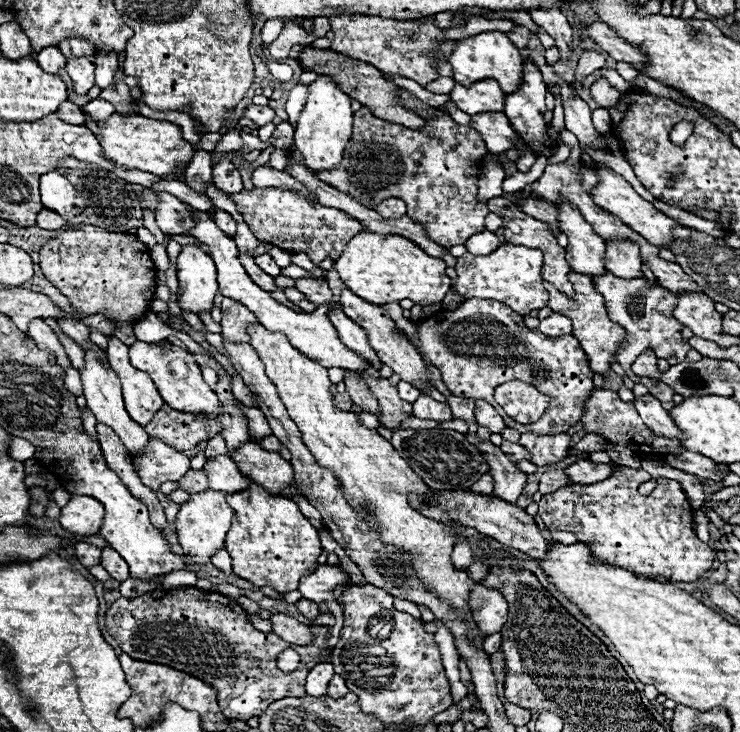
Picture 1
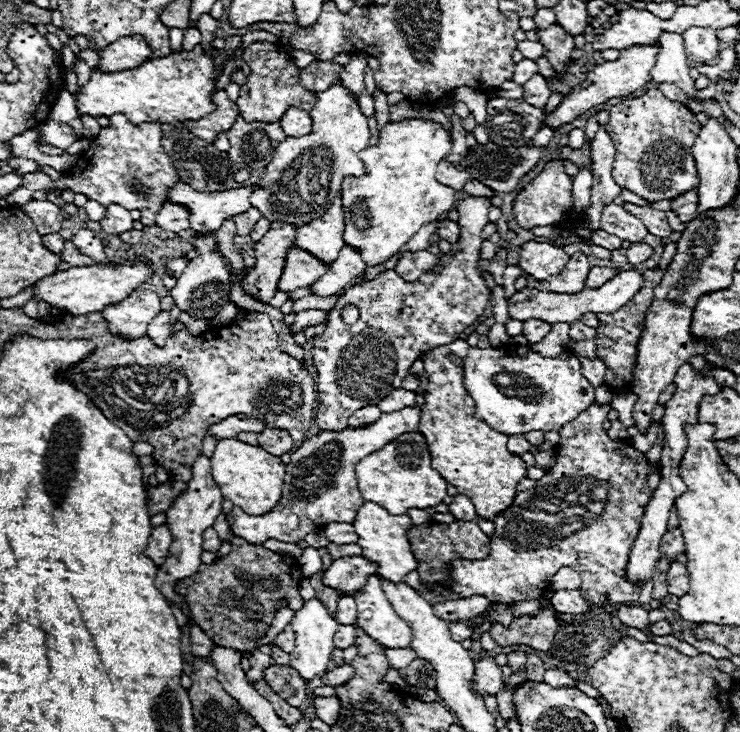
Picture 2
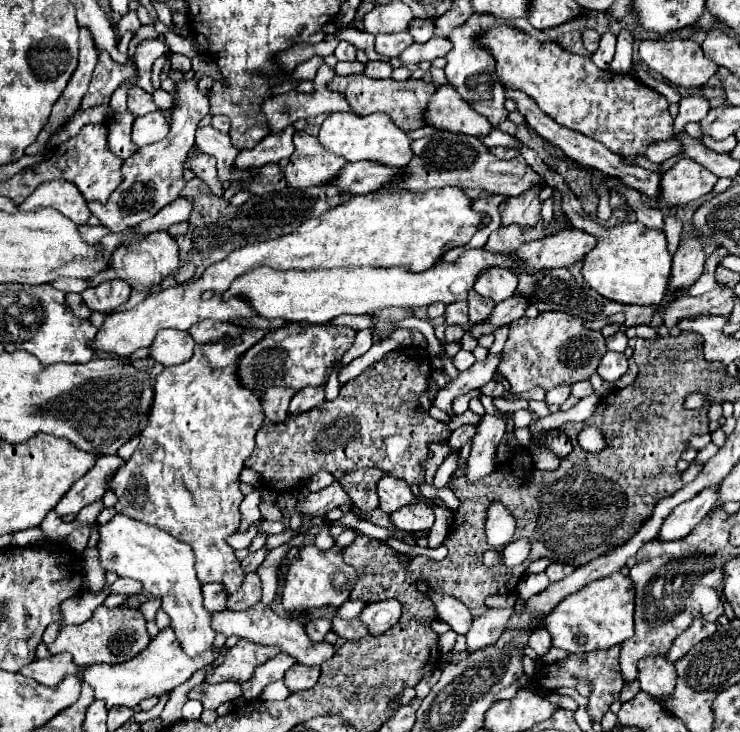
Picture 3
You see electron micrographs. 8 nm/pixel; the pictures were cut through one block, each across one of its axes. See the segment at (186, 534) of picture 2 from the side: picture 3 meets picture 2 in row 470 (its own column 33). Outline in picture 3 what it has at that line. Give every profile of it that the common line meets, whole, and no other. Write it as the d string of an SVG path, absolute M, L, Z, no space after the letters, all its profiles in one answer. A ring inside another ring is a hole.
M50 180L40 184L20 206L18 210L38 210L38 208L56 208L74 224L86 224L90 212L86 200L80 196L80 190L68 180Z

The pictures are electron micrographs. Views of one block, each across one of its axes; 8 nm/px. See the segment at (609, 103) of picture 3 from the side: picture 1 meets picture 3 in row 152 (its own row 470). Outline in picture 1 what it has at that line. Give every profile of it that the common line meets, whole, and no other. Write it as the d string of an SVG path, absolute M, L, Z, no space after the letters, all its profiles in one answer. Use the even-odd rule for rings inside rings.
M618 466L612 476L598 484L572 484L564 490L544 494L538 502L538 514L550 530L572 532L578 542L584 542L592 548L592 554L606 564L626 568L628 572L640 578L658 578L662 576L666 582L696 582L700 580L714 562L714 550L696 538L692 530L692 506L680 484L668 478L656 478L656 488L652 494L638 494L638 486L650 482L652 476L646 470L634 470L626 466Z

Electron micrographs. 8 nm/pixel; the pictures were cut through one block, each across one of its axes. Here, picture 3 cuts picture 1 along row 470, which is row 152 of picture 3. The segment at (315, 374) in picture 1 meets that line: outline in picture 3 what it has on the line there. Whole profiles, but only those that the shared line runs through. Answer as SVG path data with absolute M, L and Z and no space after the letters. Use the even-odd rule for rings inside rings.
M354 112L328 114L328 118L322 122L318 140L322 142L322 146L326 150L334 152L336 156L346 158L348 162L376 160L376 162L382 162L382 164L404 166L414 156L414 152L410 148L412 138L408 138L408 134L404 130L396 128L396 124L382 112L376 112L376 114L370 114L370 116L358 116Z

